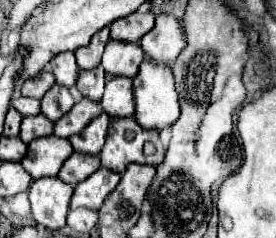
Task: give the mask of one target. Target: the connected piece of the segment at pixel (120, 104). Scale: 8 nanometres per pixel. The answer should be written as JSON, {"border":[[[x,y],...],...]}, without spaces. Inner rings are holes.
{"border":[[[108,77],[106,91],[104,91],[100,105],[112,119],[132,117],[134,115],[132,79],[128,79],[128,77]]]}

